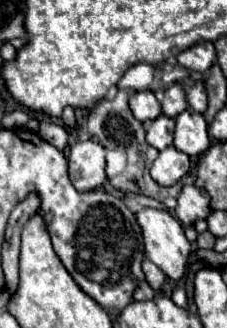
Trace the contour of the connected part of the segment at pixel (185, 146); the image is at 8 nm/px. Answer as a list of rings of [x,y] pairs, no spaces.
[[[185,109],[175,121],[175,147],[179,151],[187,155],[199,155],[209,149],[211,143],[207,135],[207,123],[201,113],[191,113],[191,109]]]

